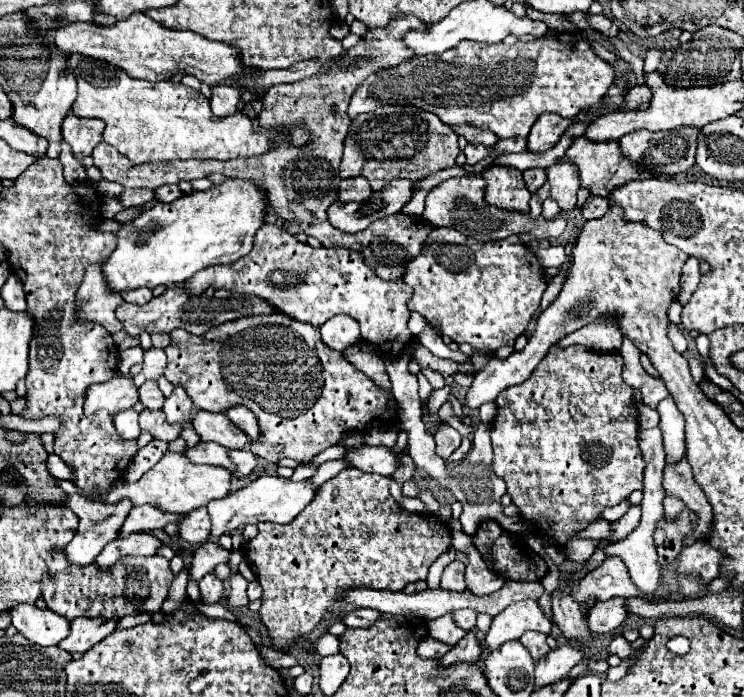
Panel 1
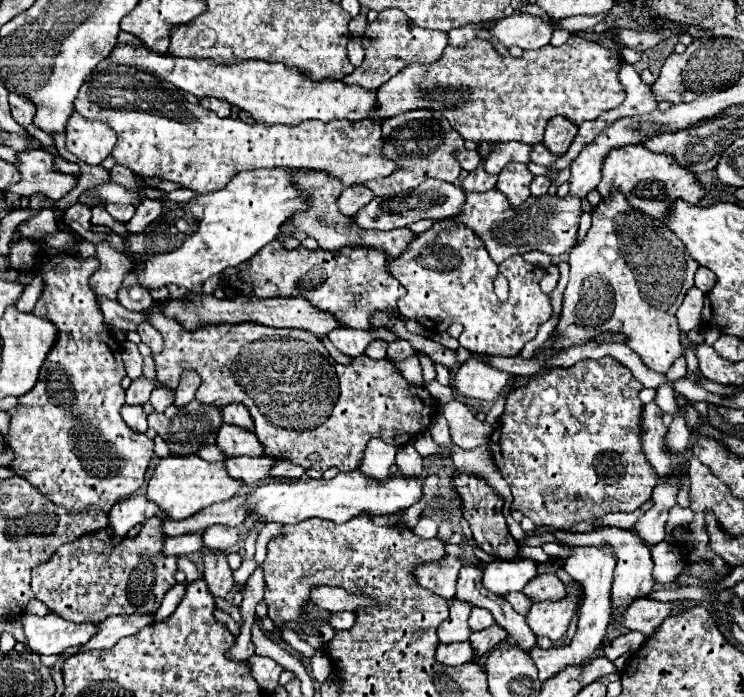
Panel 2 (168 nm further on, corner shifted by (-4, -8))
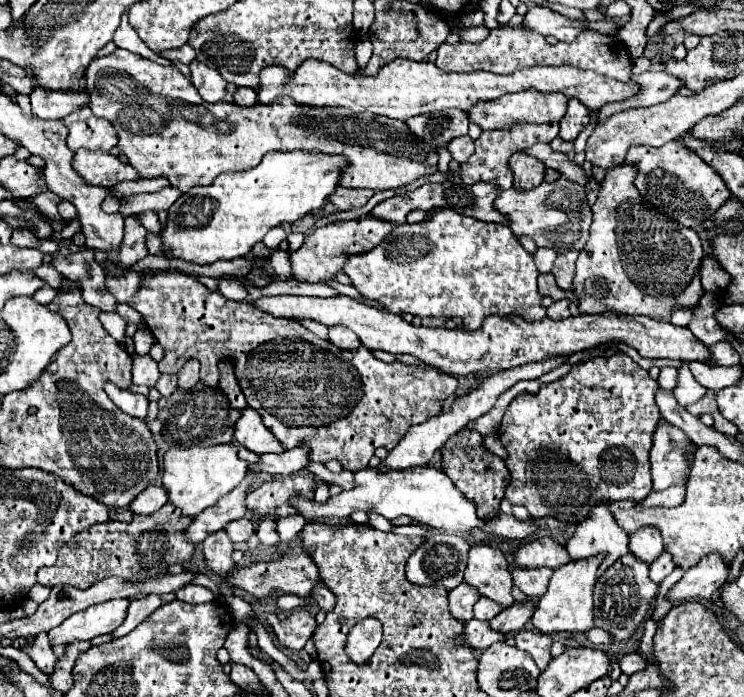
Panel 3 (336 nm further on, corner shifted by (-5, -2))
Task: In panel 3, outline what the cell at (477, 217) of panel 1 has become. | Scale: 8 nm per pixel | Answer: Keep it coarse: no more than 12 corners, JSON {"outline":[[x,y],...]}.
{"outline":[[559,178],[501,190],[495,208],[537,246],[583,250],[585,188]]}

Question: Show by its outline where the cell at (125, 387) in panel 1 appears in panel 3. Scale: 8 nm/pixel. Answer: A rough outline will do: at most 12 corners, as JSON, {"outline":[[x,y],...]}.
{"outline":[[149,354],[133,356],[133,384],[153,388],[161,372]]}

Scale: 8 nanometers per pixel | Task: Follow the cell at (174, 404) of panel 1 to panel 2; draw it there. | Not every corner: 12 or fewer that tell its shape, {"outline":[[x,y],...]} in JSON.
{"outline":[[184,372],[176,388],[174,406],[188,406],[194,400],[200,378]]}

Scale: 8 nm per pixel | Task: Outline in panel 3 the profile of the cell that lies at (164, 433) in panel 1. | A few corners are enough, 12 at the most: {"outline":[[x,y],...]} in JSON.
{"outline":[[219,386],[159,400],[169,446],[233,442],[241,410]]}

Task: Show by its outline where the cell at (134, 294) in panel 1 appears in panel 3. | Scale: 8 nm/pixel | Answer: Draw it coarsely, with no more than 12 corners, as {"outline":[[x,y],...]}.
{"outline":[[141,274],[107,276],[107,292],[127,302],[139,290]]}

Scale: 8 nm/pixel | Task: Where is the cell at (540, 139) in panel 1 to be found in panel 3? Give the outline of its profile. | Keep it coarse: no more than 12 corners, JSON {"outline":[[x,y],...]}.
{"outline":[[569,100],[561,118],[563,140],[575,140],[591,116],[581,102]]}

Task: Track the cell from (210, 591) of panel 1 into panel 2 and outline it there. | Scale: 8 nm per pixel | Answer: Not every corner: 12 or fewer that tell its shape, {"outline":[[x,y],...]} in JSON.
{"outline":[[224,554],[204,556],[204,580],[214,598],[234,586]]}

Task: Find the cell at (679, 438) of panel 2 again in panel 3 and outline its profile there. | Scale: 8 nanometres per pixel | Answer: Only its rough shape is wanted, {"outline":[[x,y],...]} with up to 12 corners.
{"outline":[[683,362],[673,390],[683,406],[697,402],[707,388],[693,378]]}

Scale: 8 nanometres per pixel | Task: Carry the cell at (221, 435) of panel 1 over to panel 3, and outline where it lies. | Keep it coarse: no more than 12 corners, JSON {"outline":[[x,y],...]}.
{"outline":[[243,410],[235,442],[255,454],[287,448],[267,430],[257,410]]}

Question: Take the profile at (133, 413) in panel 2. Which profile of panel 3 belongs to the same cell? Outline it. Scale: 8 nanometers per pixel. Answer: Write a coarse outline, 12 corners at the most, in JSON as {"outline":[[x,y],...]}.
{"outline":[[107,382],[105,392],[125,414],[147,416],[149,400]]}

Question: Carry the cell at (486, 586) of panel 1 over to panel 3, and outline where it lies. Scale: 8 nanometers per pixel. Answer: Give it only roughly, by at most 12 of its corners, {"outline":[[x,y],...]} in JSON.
{"outline":[[543,536],[515,552],[521,568],[555,570],[569,562],[565,546]]}

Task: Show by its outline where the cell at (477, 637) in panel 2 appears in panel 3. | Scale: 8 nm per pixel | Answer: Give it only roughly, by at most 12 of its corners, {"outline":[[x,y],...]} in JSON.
{"outline":[[535,600],[513,602],[489,624],[501,634],[521,630]]}

